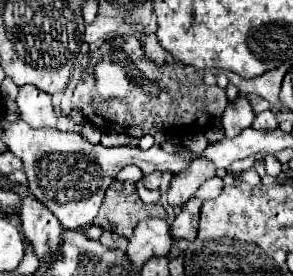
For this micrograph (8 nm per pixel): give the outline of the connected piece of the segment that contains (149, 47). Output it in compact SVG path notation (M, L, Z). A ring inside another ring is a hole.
M146 33L144 37L140 37L142 41L142 49L146 53L146 57L154 63L154 65L164 65L164 63L172 63L174 59L162 49L162 45L158 43L154 33Z

